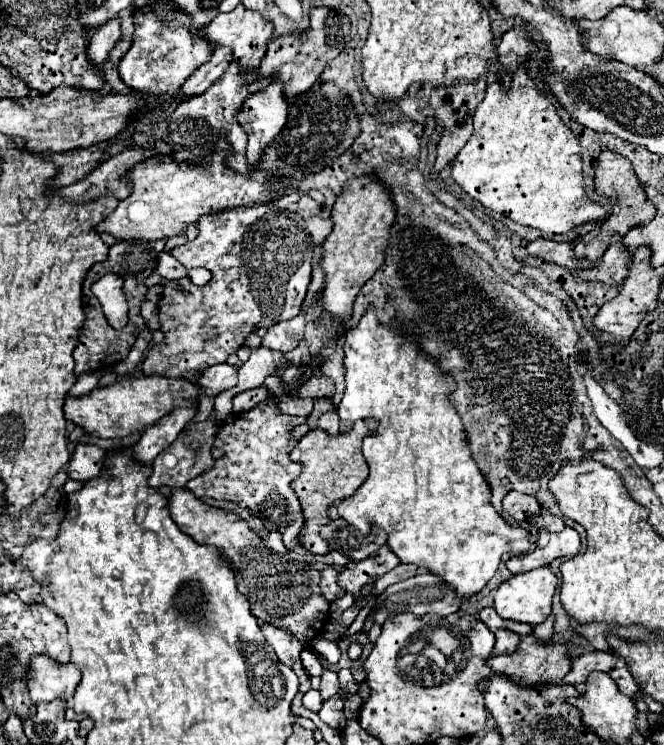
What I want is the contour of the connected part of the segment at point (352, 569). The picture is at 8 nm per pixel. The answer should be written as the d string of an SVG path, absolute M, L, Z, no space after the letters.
M384 545L384 547L378 549L376 555L364 559L364 561L358 561L358 563L356 561L350 561L344 567L344 571L340 573L338 583L340 583L340 587L346 593L358 597L360 591L366 585L376 583L384 573L392 571L396 565L400 565L400 559Z

